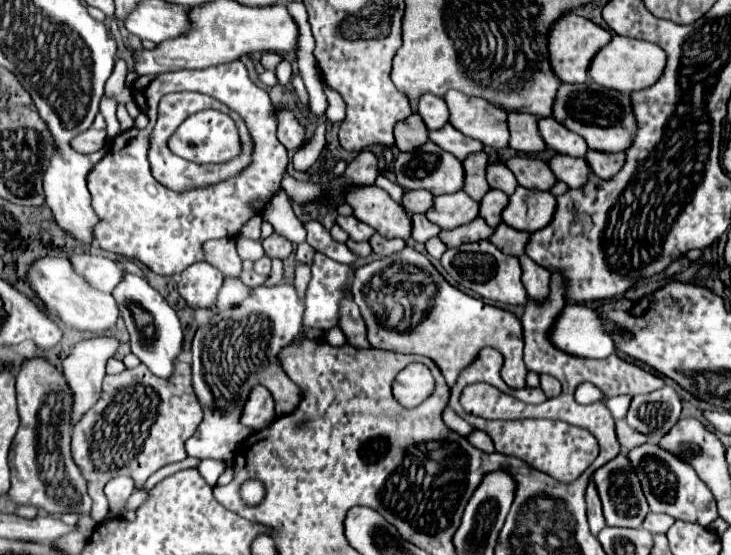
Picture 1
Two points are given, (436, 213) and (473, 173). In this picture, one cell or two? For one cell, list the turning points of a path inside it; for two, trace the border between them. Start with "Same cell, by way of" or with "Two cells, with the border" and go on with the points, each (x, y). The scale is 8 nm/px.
Two cells, with the border (462, 190), (465, 191), (470, 197), (472, 197), (474, 201), (479, 202)

